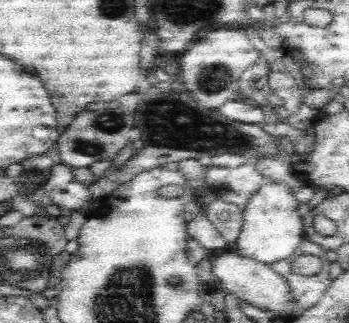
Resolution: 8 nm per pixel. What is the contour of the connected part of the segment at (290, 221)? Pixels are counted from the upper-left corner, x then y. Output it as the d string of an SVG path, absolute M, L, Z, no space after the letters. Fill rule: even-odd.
M267 179L243 209L243 223L238 238L230 249L242 258L266 266L271 266L274 262L288 262L288 258L304 240L298 205L292 191L284 183L273 183Z

